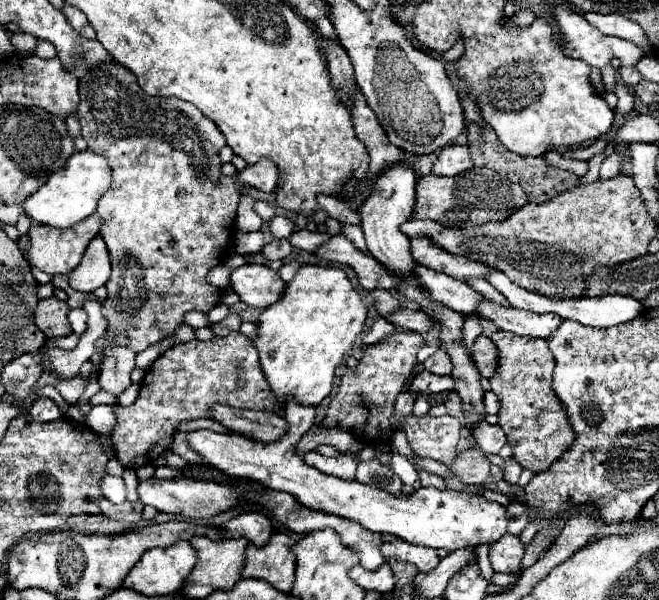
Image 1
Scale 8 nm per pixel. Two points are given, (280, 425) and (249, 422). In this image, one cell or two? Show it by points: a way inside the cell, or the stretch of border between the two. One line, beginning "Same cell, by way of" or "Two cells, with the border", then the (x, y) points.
Same cell, by way of (279, 424)

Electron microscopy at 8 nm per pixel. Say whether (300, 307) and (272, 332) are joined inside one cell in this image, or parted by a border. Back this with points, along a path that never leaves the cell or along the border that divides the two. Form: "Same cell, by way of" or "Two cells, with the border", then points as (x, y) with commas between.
Same cell, by way of (291, 328)

